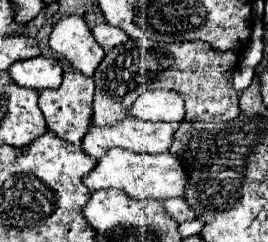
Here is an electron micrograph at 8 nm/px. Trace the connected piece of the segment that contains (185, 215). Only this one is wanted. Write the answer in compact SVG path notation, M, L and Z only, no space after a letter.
M169 198L169 200L163 200L161 204L163 204L165 212L167 212L173 220L177 220L179 224L183 224L183 222L187 222L187 220L193 220L193 218L195 218L193 210L185 204L185 200L183 200L183 198Z

